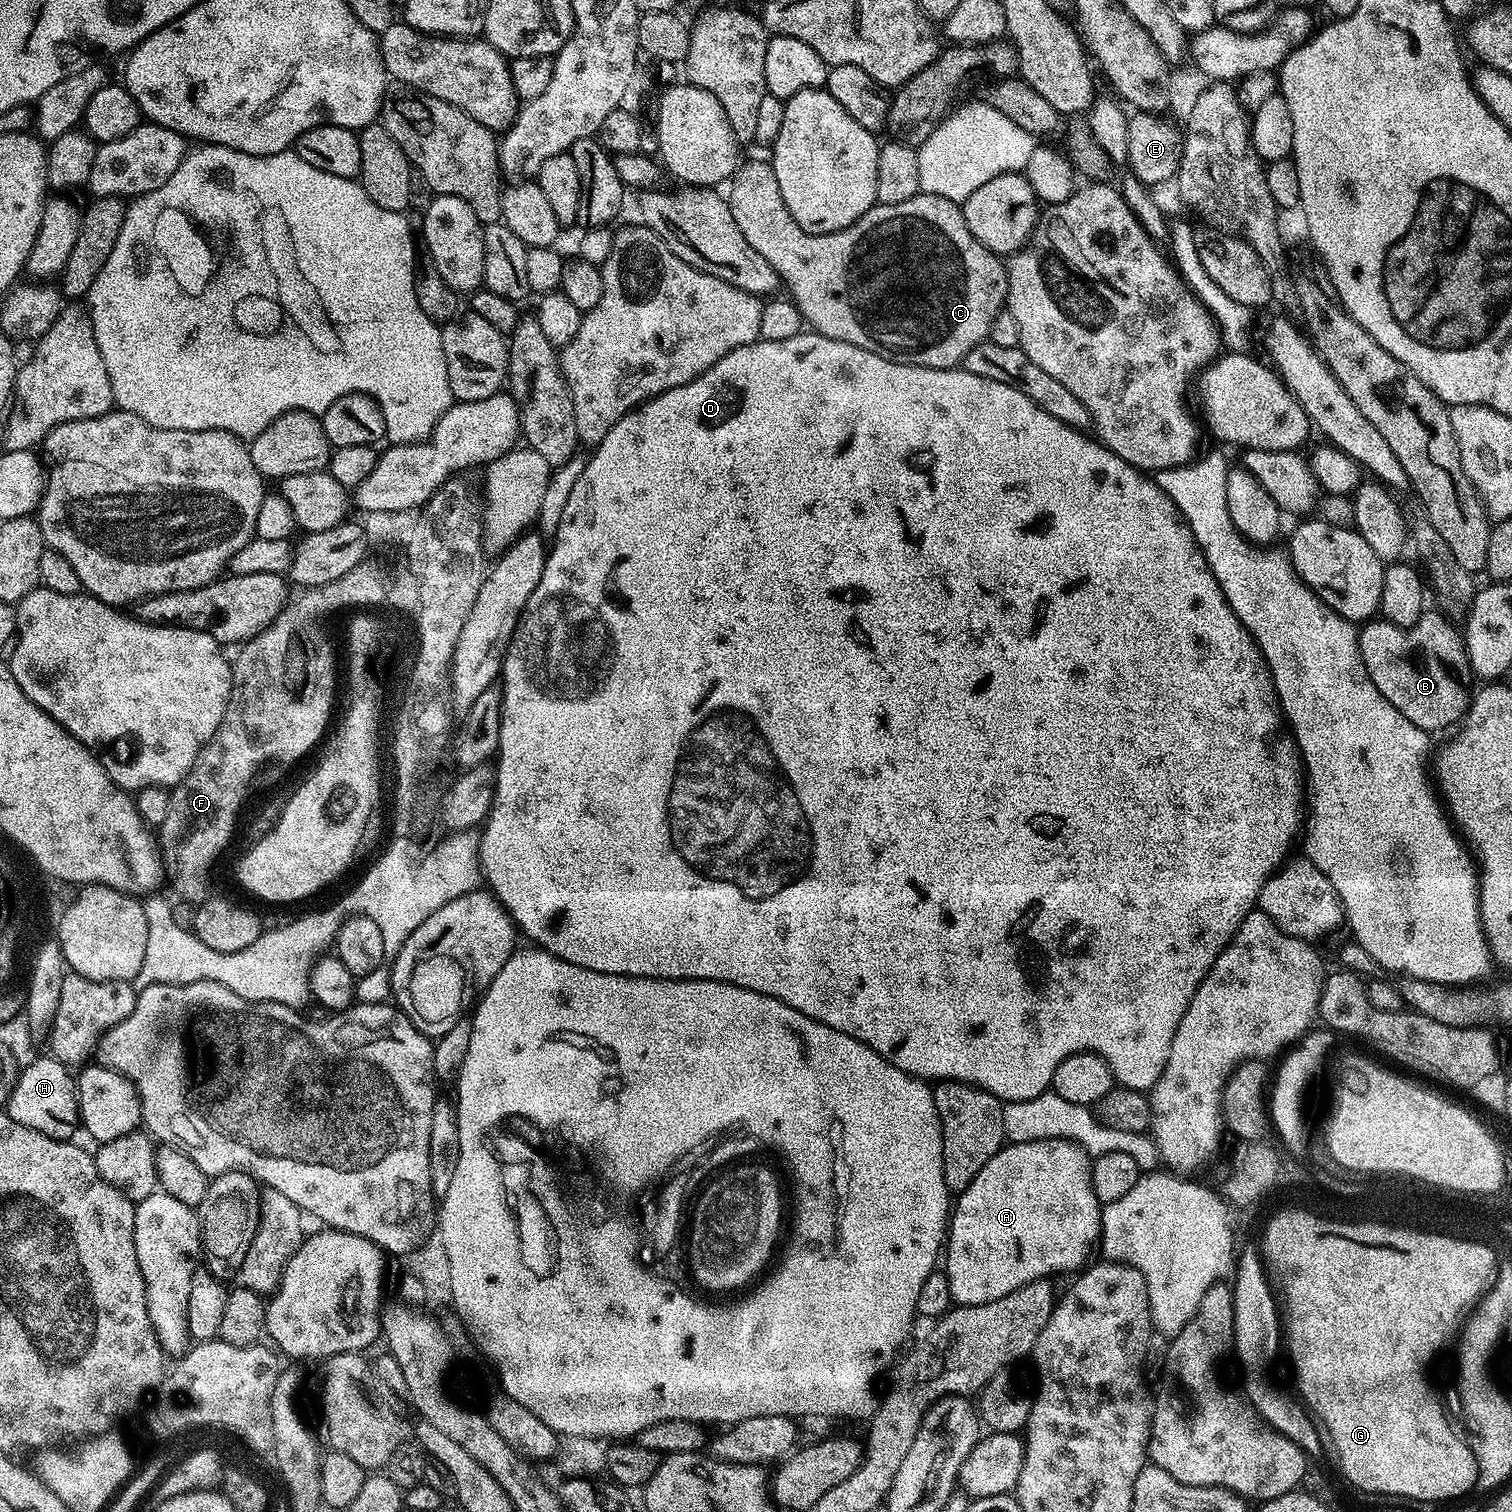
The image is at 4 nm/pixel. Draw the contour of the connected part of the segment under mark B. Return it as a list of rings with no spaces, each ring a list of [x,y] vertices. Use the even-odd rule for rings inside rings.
[[[1433,610],[1414,626],[1396,628],[1383,618],[1373,618],[1359,633],[1366,674],[1370,674],[1370,682],[1382,690],[1394,710],[1429,734],[1463,721],[1474,695],[1471,688],[1474,673],[1464,648],[1464,637],[1451,619]]]

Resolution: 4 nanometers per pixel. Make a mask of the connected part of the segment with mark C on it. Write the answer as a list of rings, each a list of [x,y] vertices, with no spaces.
[[[767,159],[752,160],[749,164],[741,163],[730,181],[730,187],[732,189],[726,192],[726,199],[730,206],[730,214],[734,214],[734,222],[738,222],[738,230],[742,230],[742,238],[746,238],[746,242],[750,242],[750,246],[754,246],[754,250],[758,250],[758,254],[762,254],[762,258],[770,262],[783,287],[785,289],[788,287],[787,295],[804,315],[807,327],[819,332],[821,336],[853,344],[862,350],[870,350],[870,354],[878,354],[899,364],[913,364],[923,368],[955,368],[966,354],[970,354],[974,346],[983,344],[988,339],[994,318],[1005,307],[1008,298],[1008,271],[1005,261],[986,246],[982,246],[982,242],[978,242],[974,234],[970,234],[970,226],[966,226],[963,207],[955,200],[947,200],[926,192],[908,199],[907,202],[875,203],[869,212],[862,214],[862,218],[858,218],[849,228],[815,236],[800,229],[798,222],[794,222],[790,210],[786,210],[786,202],[782,202],[782,190],[778,190],[778,178],[774,178],[774,170]]]

